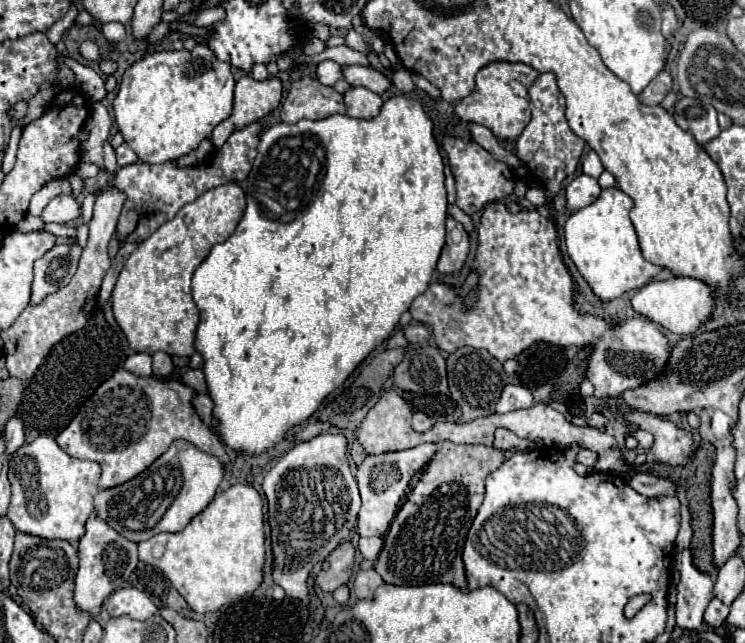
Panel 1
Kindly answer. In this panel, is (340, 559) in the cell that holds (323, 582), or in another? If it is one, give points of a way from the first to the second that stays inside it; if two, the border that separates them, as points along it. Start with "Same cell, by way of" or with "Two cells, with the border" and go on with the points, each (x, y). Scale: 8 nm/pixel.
Same cell, by way of (335, 571)

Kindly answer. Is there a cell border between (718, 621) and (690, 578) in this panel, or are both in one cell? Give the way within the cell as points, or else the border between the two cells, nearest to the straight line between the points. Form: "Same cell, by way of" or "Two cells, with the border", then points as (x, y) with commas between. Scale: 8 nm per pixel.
Two cells, with the border (704, 624), (703, 616), (706, 607), (715, 596)

